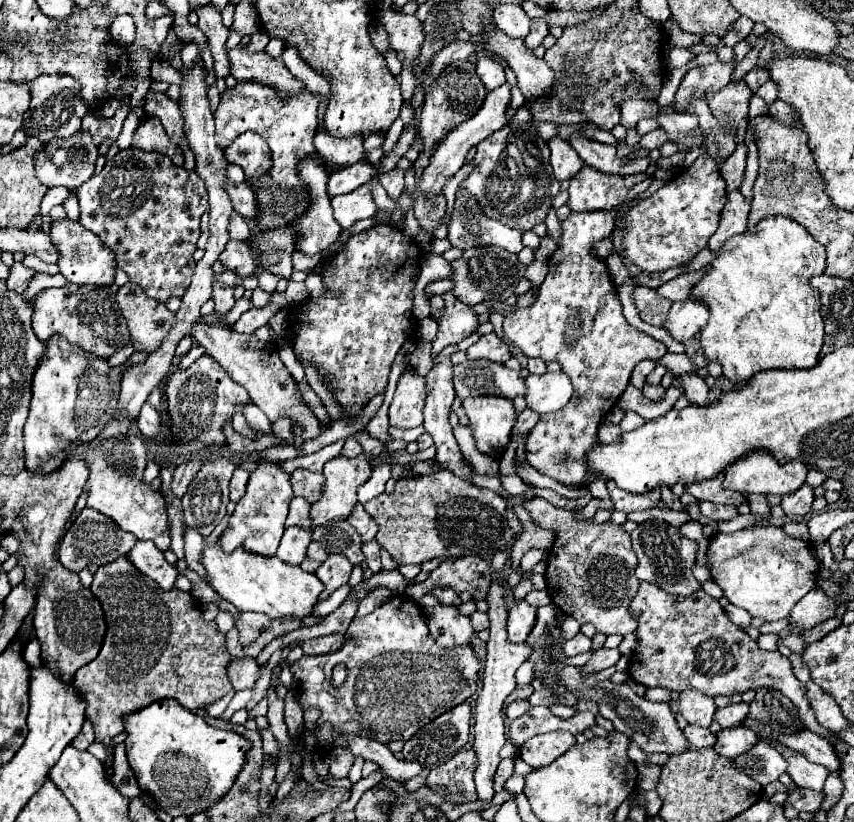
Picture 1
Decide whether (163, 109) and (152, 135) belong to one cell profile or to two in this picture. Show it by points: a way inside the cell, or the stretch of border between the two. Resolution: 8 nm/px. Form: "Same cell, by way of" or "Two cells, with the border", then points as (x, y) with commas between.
Two cells, with the border (147, 116), (156, 116), (167, 131), (168, 137), (171, 137), (171, 142), (174, 142), (175, 146), (180, 146)

